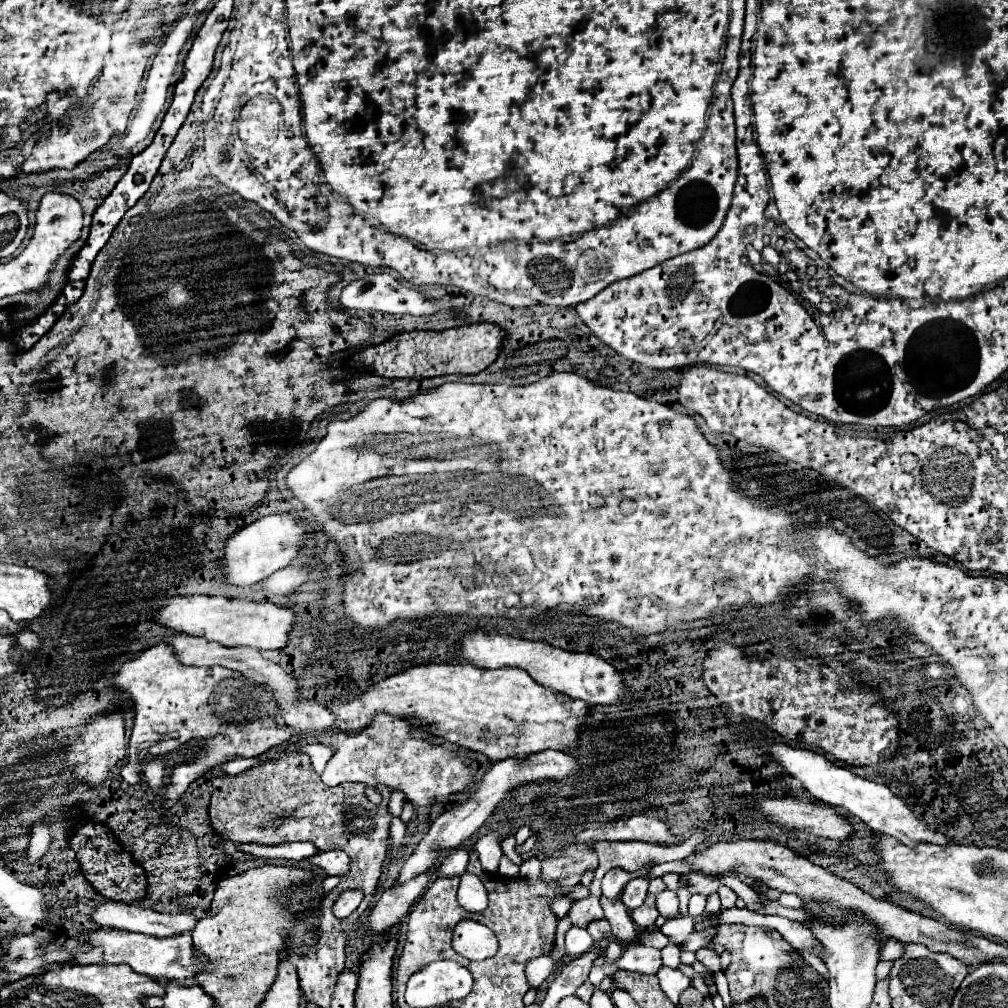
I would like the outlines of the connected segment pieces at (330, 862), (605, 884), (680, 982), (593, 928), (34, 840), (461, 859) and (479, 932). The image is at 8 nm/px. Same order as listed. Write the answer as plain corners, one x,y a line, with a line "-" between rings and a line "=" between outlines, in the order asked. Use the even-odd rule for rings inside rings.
318,851
314,857
308,859
310,865
320,867
326,875
346,875
350,871
350,857
344,851
=
647,864
634,872
626,871
626,869
619,867
610,869
601,882
602,895
616,895
616,893
620,893
626,883
635,878
644,877
652,867
653,864
=
660,967
658,971
658,979
660,979
660,987
662,991
668,995
668,999
678,1005
680,993
691,986
691,980
678,969
670,969
670,967
=
596,919
586,929
588,929
588,933
592,935
592,939
596,943
602,943
602,941
608,941
610,939
610,925
608,925
606,919
=
41,817
33,824
33,834
30,839
30,846
27,858
31,864
37,863
48,850
51,836
47,826
47,821
=
456,849
432,877
438,877
438,875
464,875
466,865
468,865
468,851
466,849
=
466,919
466,921
460,921
454,929
452,949
466,959
484,961
496,955
498,939
486,925

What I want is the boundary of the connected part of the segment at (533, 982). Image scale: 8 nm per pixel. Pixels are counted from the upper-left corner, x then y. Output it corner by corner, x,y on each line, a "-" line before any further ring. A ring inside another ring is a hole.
548,955
536,957
526,965
526,979
530,989
538,989
552,973
554,973
554,961

